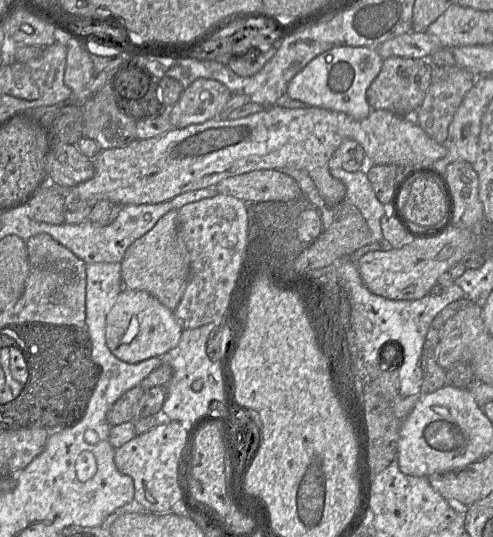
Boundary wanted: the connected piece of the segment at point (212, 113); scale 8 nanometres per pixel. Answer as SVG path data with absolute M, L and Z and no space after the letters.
M197 79L184 89L179 100L170 108L170 121L175 128L184 128L214 119L231 96L232 93L222 83Z

